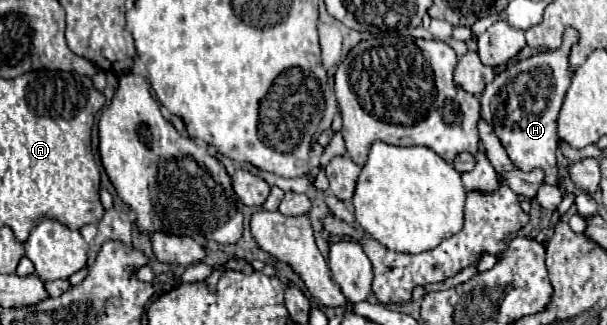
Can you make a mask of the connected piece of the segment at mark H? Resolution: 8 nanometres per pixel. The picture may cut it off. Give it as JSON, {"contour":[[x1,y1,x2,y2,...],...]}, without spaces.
{"contour":[[562,43,556,51,544,51,506,67,480,97,480,115,492,125,512,163,522,171,542,169,546,173,544,181,552,185,558,185,556,147,560,139,556,135,556,119,572,79,572,71,568,71,568,51,570,45]]}

